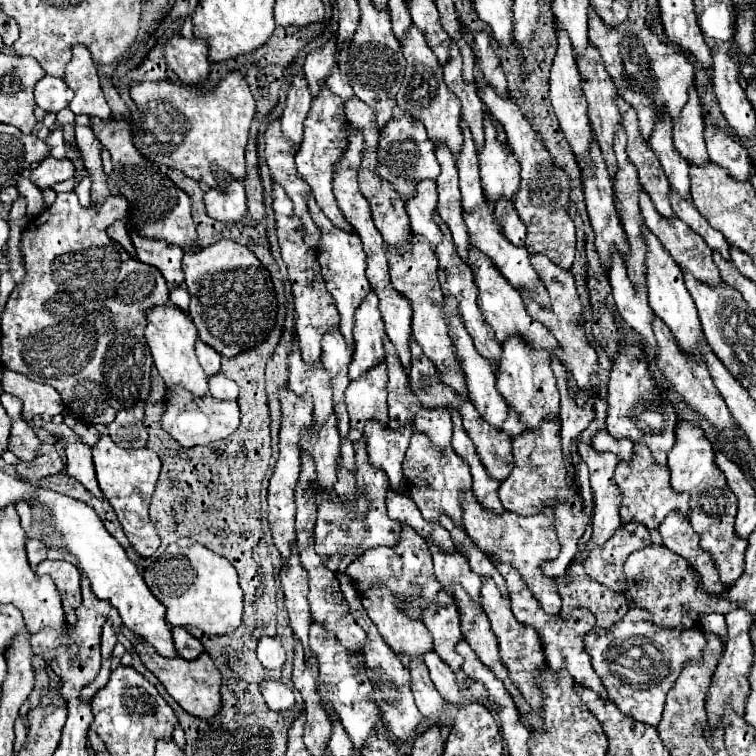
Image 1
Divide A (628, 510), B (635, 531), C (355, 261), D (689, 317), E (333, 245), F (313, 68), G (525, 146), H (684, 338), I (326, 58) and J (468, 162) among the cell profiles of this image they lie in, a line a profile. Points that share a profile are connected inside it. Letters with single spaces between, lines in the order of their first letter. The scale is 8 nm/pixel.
A
B
C E
D H
F I
G
J

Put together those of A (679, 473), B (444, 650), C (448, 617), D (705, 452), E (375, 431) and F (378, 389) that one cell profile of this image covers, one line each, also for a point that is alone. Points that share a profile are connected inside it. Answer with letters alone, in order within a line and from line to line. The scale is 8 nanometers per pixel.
A D
B C
E
F

